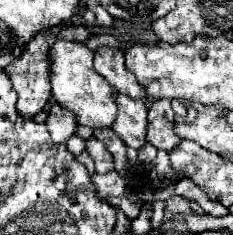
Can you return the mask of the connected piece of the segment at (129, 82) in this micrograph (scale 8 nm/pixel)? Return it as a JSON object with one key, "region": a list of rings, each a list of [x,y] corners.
{"region":[[[100,46],[94,52],[94,68],[96,72],[108,80],[108,84],[112,84],[114,90],[118,90],[120,94],[126,94],[130,98],[138,98],[144,100],[144,90],[142,86],[136,82],[136,78],[124,68],[124,52],[122,50],[114,50],[110,52],[108,46]]]}

